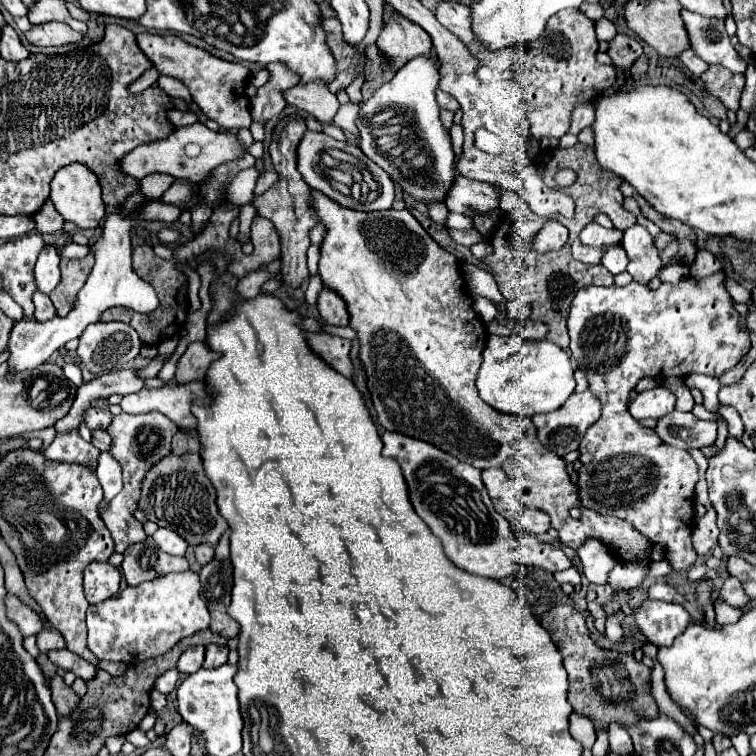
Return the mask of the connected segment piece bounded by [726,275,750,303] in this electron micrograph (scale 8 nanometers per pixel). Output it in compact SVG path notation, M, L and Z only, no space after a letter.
M726 275L726 289L728 289L728 293L730 293L730 297L732 297L734 301L744 301L744 303L748 303L750 291L744 289L744 287L742 287L736 279L732 279L730 275Z

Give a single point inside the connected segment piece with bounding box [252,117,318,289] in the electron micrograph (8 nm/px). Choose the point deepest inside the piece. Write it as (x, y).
(288, 204)

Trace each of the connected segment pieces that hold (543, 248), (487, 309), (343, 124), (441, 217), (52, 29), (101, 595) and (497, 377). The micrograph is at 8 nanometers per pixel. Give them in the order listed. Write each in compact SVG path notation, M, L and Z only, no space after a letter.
M546 221L544 229L534 237L532 245L536 251L540 253L546 253L546 251L552 251L552 249L560 249L568 239L568 229L564 225L560 225L558 221Z
M472 295L472 299L474 299L474 305L472 305L474 311L480 313L484 317L484 321L490 321L496 317L496 307L492 301L488 301L484 297L476 297L476 295Z
M346 103L344 107L338 109L336 117L334 117L334 123L344 131L344 133L352 133L354 137L358 137L358 129L354 125L354 119L358 115L358 105L352 105L352 103Z
M440 203L430 205L430 207L428 207L428 215L430 215L430 219L432 219L432 221L436 221L436 223L438 223L442 229L446 229L446 231L448 231L448 227L446 227L448 209L446 209L444 205L440 205Z
M44 23L44 25L34 25L28 33L26 39L32 45L44 47L44 45L68 45L68 43L78 43L84 39L82 33L70 29L70 25L64 23Z
M92 561L84 571L84 593L88 603L100 603L118 593L120 587L120 571L106 563Z
M520 335L488 337L482 353L482 365L476 379L478 395L484 403L500 413L514 413L532 417L536 413L548 413L564 405L574 393L574 377L570 357L556 343L524 341Z

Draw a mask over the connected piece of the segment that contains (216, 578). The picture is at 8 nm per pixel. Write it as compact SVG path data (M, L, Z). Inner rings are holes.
M212 559L200 569L202 597L208 603L212 623L210 627L216 633L226 637L238 635L238 623L228 615L230 605L230 589L232 589L232 561L228 559Z

